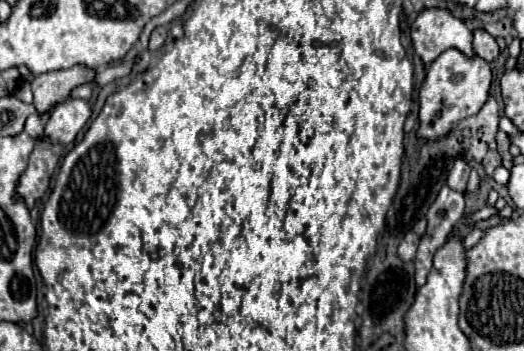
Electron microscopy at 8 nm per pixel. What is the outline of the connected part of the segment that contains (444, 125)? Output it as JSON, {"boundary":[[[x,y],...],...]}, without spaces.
{"boundary":[[[459,49],[443,51],[427,65],[425,79],[419,89],[419,129],[417,139],[437,141],[445,137],[461,119],[475,115],[489,97],[491,69],[489,63],[477,55],[467,57]]]}

